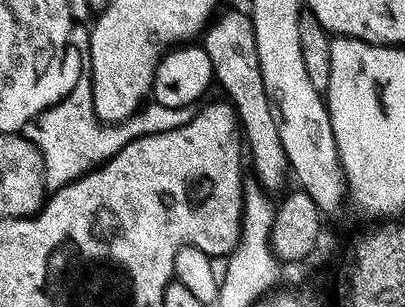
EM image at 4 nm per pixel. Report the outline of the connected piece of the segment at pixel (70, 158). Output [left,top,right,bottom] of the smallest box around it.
[22,76,196,192]

